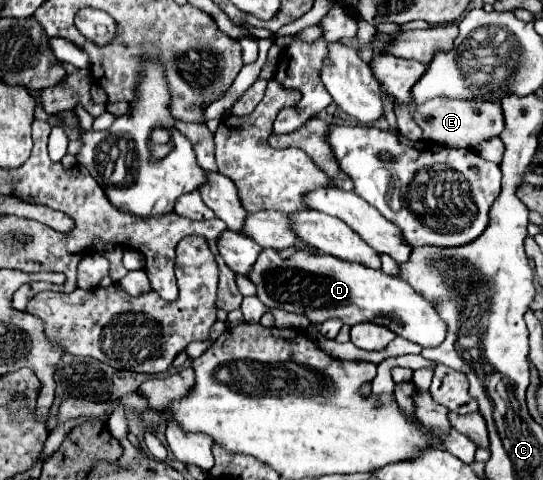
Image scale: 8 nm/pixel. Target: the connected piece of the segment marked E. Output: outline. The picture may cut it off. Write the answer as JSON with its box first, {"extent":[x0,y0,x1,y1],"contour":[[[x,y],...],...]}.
{"extent":[414,98,504,148],"contour":[[[434,98],[414,112],[414,122],[424,130],[424,138],[450,148],[476,148],[496,138],[504,130],[504,112],[498,102],[464,102],[450,98]]]}

